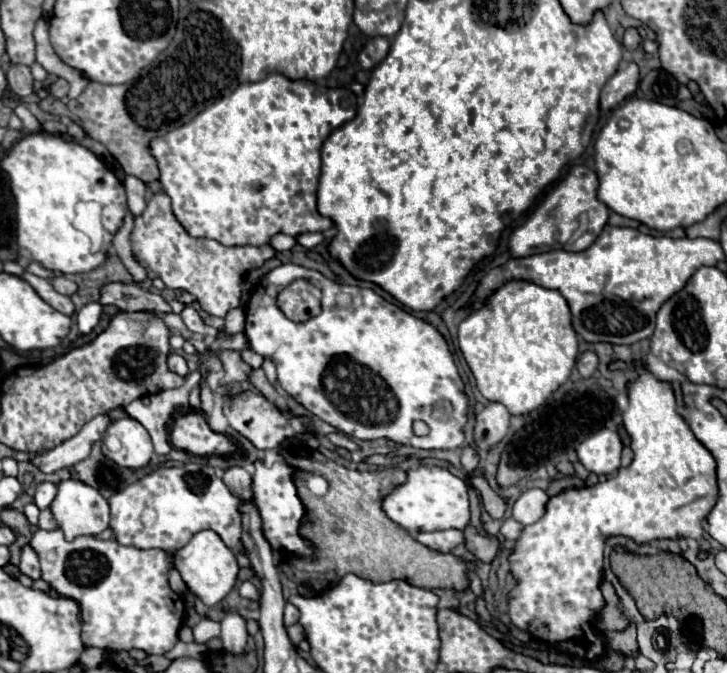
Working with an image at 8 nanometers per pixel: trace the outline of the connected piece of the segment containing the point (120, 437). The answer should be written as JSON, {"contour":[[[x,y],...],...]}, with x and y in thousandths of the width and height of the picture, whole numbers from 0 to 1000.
{"contour":[[[164,621],[150,630],[142,648],[142,675],[164,692],[197,695],[210,678],[205,642],[183,621]]]}

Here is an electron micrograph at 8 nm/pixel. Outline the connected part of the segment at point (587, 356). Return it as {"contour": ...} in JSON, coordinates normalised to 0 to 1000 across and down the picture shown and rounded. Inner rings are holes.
{"contour":[[[813,520],[802,523],[802,526],[796,529],[796,535],[794,535],[794,550],[796,550],[799,562],[813,562],[816,553],[821,550],[821,538],[824,538],[824,535],[821,535],[818,523],[813,523]]]}

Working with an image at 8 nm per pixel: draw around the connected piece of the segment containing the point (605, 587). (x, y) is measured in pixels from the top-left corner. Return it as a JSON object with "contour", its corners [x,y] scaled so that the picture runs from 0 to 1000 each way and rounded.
{"contour":[[[829,865],[827,868],[827,880],[829,880],[829,889],[832,889],[832,903],[827,909],[827,918],[821,921],[821,933],[827,933],[829,939],[838,939],[838,936],[860,936],[868,921],[865,915],[860,912],[857,900],[854,900],[854,892],[851,886],[846,883],[846,874],[840,865]]]}

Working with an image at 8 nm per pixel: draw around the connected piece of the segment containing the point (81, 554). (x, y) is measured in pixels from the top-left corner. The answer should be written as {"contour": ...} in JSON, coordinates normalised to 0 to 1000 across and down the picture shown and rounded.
{"contour":[[[81,785],[76,788],[51,788],[40,805],[56,835],[56,859],[67,865],[84,886],[103,892],[111,903],[114,927],[114,957],[142,963],[147,969],[158,966],[199,966],[202,972],[230,972],[243,957],[243,942],[252,927],[254,897],[249,886],[232,874],[232,847],[235,835],[224,817],[191,817],[183,811],[166,811],[155,802],[136,802],[131,796],[106,796],[103,802],[89,802]]]}

